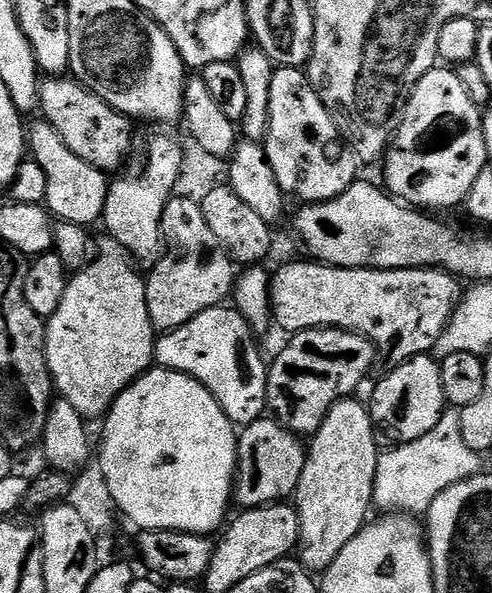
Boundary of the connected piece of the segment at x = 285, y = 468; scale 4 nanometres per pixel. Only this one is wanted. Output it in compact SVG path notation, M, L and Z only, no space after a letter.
M272 416L244 427L237 440L237 473L233 487L236 505L238 502L238 507L252 508L292 499L303 476L306 453L306 443Z

